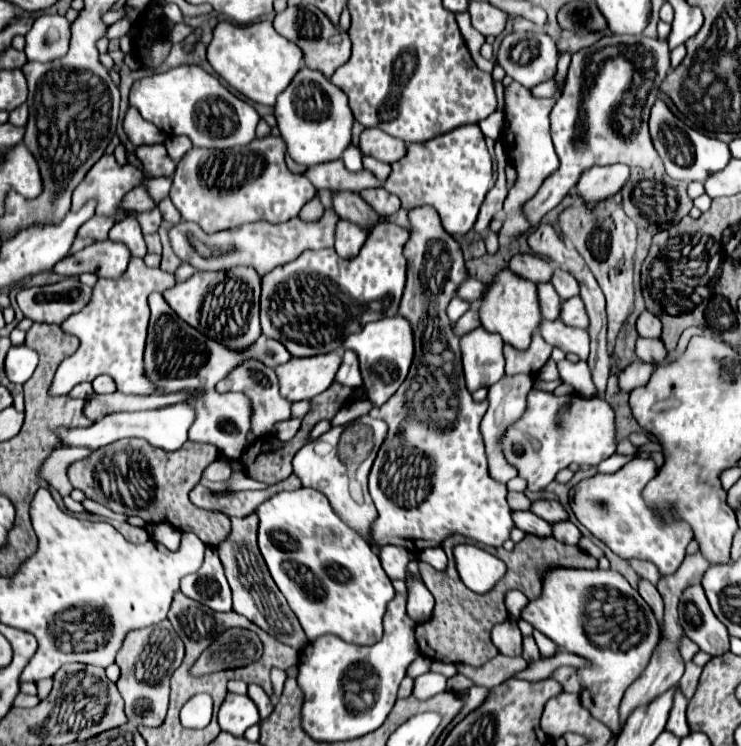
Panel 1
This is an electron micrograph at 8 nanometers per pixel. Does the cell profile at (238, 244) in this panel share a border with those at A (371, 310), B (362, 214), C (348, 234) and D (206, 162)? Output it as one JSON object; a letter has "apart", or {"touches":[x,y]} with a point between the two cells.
{"A":{"touches":[296,257]},"B":{"touches":[336,213]},"C":{"touches":[335,233]},"D":{"touches":[236,226]}}

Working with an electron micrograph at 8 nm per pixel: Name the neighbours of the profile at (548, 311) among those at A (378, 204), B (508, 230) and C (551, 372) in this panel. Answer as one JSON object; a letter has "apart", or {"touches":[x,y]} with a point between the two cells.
{"A":"apart","B":"apart","C":"apart"}

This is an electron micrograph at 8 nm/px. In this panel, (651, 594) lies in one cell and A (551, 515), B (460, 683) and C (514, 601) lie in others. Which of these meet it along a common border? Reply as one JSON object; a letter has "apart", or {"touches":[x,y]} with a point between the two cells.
{"A":"apart","B":"apart","C":"apart"}

